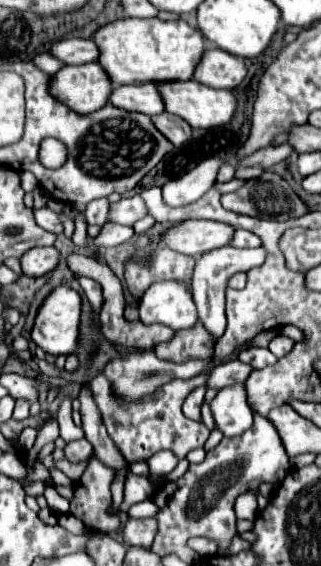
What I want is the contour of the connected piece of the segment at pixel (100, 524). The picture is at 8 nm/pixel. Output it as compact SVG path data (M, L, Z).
M92 456L86 472L74 484L74 498L70 502L72 516L102 532L116 532L122 526L120 518L110 512L112 476L114 472Z

